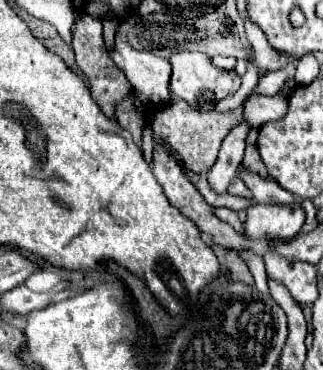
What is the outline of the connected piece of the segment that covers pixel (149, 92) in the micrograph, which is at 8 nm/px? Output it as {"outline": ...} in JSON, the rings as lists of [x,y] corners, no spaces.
{"outline":[[[128,19],[128,21],[122,21],[122,23],[120,23],[120,27],[118,27],[118,31],[116,31],[114,47],[112,47],[112,49],[106,49],[106,53],[108,53],[108,57],[114,61],[114,65],[116,65],[120,71],[126,73],[126,77],[128,77],[128,81],[132,83],[134,91],[136,91],[138,95],[142,95],[142,103],[148,105],[148,107],[158,107],[158,105],[164,105],[164,103],[170,101],[170,91],[168,91],[170,63],[168,63],[168,59],[162,59],[162,57],[158,57],[158,55],[154,55],[154,53],[136,51],[136,49],[128,43],[126,35],[128,35],[128,31],[134,27],[134,23],[136,23],[134,19]]]}

